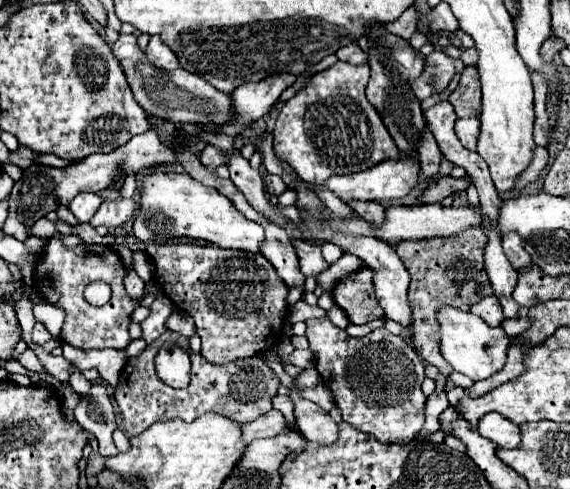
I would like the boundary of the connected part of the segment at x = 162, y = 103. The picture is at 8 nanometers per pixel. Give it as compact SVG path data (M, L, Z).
M119 35L119 39L113 45L115 57L121 61L127 81L131 85L131 91L137 99L137 103L153 115L171 119L173 123L205 123L205 121L233 121L233 103L229 101L229 95L209 85L205 79L187 73L185 69L175 69L171 73L159 71L155 65L151 65L145 57L145 53L137 45L135 35Z

